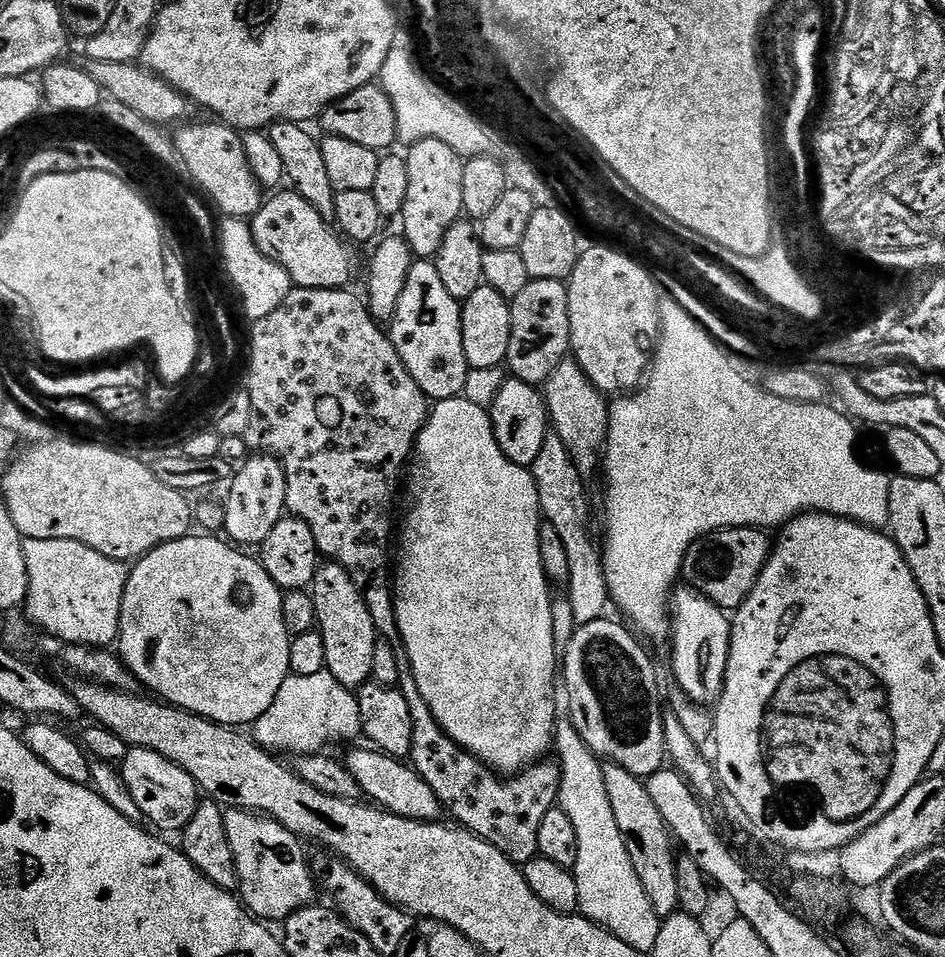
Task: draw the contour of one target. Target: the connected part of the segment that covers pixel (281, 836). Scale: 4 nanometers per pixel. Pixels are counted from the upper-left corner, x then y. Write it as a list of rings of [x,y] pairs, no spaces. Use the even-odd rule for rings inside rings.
[[[243,808],[225,811],[224,821],[226,822],[226,838],[230,838],[230,850],[234,850],[234,862],[238,866],[240,879],[238,892],[242,897],[244,907],[253,916],[264,922],[273,922],[272,920],[283,922],[295,914],[299,908],[307,908],[313,903],[312,895],[317,895],[318,889],[311,872],[308,871],[308,860],[300,849],[301,841],[296,833],[286,830],[274,819]]]

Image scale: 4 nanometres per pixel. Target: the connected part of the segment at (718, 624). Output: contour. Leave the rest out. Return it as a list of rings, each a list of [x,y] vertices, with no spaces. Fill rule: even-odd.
[[[680,586],[670,596],[670,645],[675,687],[685,692],[693,704],[715,705],[720,699],[726,678],[726,662],[730,654],[732,626],[725,609],[710,602],[700,592]]]

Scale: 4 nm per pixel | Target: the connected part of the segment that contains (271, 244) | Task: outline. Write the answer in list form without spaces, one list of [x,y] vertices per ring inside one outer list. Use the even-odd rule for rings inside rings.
[[[280,190],[269,195],[257,210],[256,215],[251,217],[252,237],[258,250],[262,250],[262,254],[266,254],[266,258],[278,262],[278,266],[282,266],[282,270],[286,270],[286,274],[290,274],[293,285],[297,288],[347,289],[351,285],[348,283],[352,280],[351,250],[353,251],[353,249],[345,243],[339,231],[331,223],[323,220],[322,216],[318,214],[318,210],[306,198],[302,198],[295,190],[284,191]]]

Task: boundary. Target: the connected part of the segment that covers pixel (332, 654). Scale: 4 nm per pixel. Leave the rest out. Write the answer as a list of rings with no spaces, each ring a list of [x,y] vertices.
[[[324,562],[317,567],[310,591],[316,611],[316,628],[326,645],[325,669],[342,686],[358,690],[372,680],[374,646],[378,639],[374,618],[360,593],[360,585],[355,584],[342,565]]]

